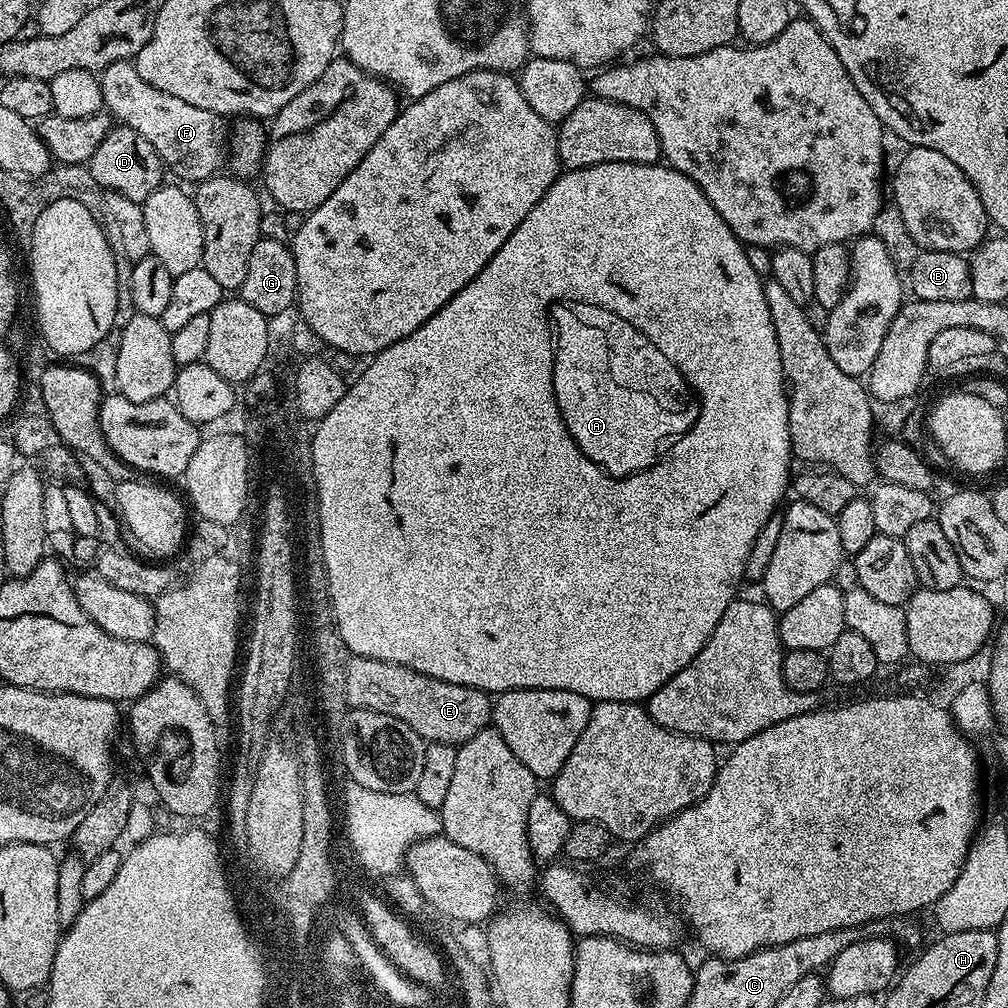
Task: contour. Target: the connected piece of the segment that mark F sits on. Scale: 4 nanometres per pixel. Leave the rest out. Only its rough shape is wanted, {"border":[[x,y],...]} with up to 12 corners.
{"border":[[99,73],[104,108],[165,169],[208,180],[226,164],[221,117],[142,79]]}

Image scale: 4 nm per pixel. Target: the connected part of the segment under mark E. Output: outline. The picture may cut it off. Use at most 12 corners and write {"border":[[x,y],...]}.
{"border":[[353,656],[349,707],[390,714],[425,742],[492,724],[489,693]]}

